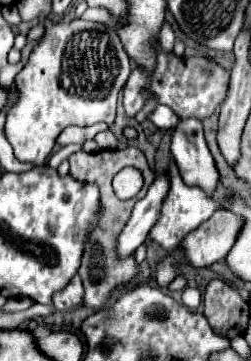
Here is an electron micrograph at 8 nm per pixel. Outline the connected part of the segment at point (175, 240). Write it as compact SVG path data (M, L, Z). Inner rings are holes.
M175 164L169 166L169 174L171 174L171 190L163 202L163 208L161 208L161 216L157 220L157 224L151 228L149 232L149 238L153 242L157 242L165 252L173 252L173 250L179 250L181 248L181 242L185 240L185 236L189 232L193 232L195 228L199 228L207 218L211 218L211 214L217 210L215 202L205 196L203 190L197 190L197 188L191 188L191 186L185 186L185 182L181 180L179 176L179 170Z

